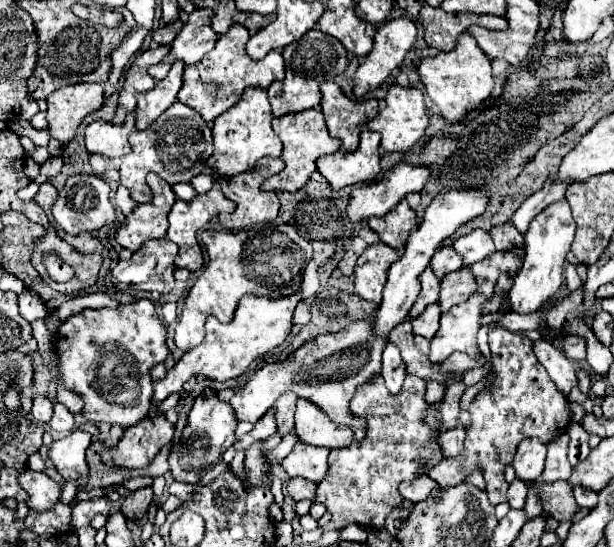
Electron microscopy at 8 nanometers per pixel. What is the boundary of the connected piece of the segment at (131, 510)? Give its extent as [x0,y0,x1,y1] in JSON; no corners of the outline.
[122,488,152,522]

